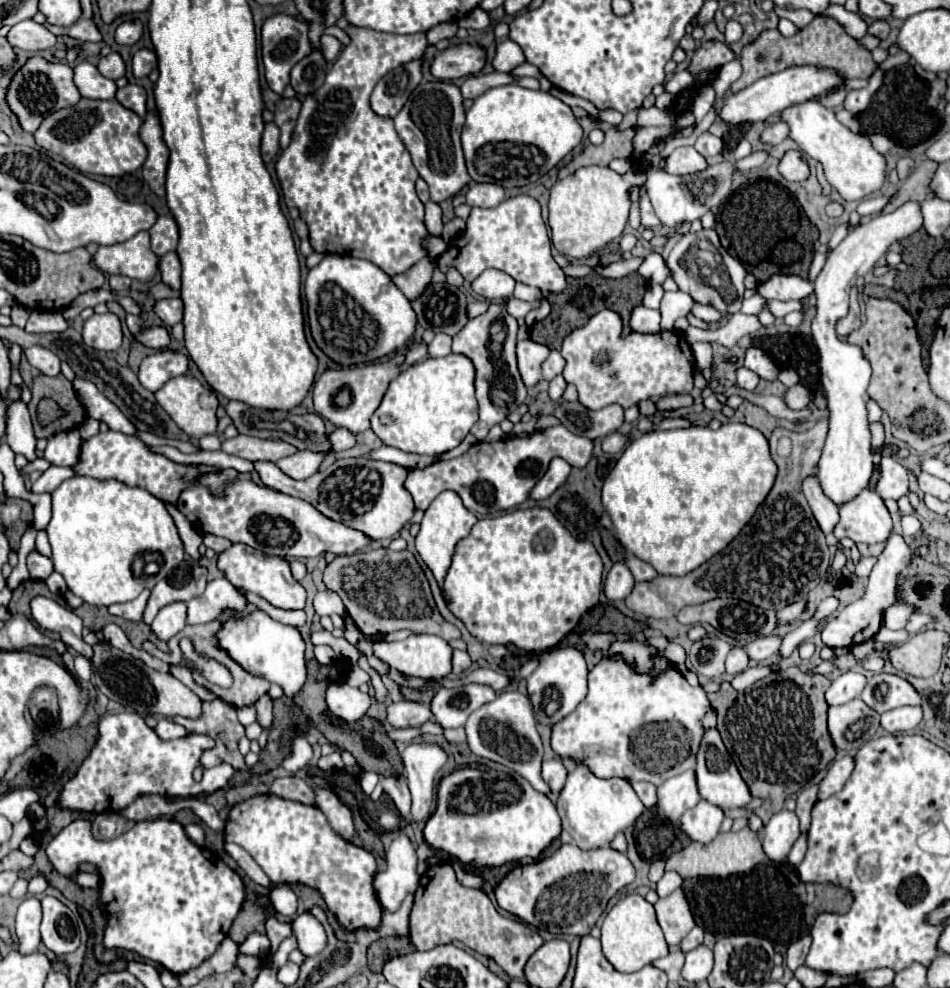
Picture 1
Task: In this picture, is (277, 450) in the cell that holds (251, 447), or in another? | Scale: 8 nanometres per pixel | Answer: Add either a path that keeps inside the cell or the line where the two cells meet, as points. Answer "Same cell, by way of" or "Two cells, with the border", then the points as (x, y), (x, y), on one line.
Same cell, by way of (264, 445)

